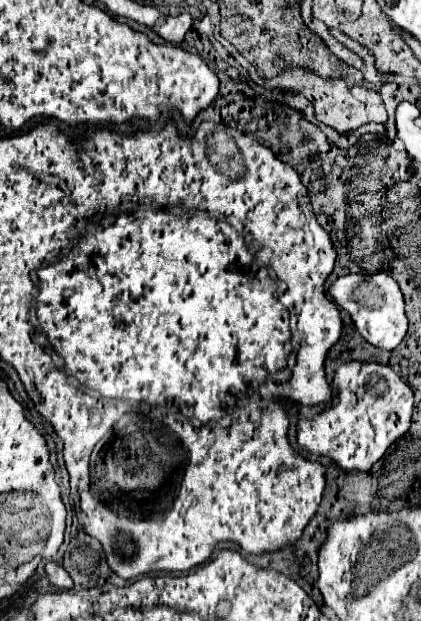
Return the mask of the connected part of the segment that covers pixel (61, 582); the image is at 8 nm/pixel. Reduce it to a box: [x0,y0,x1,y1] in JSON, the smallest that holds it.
[46,562,72,590]

